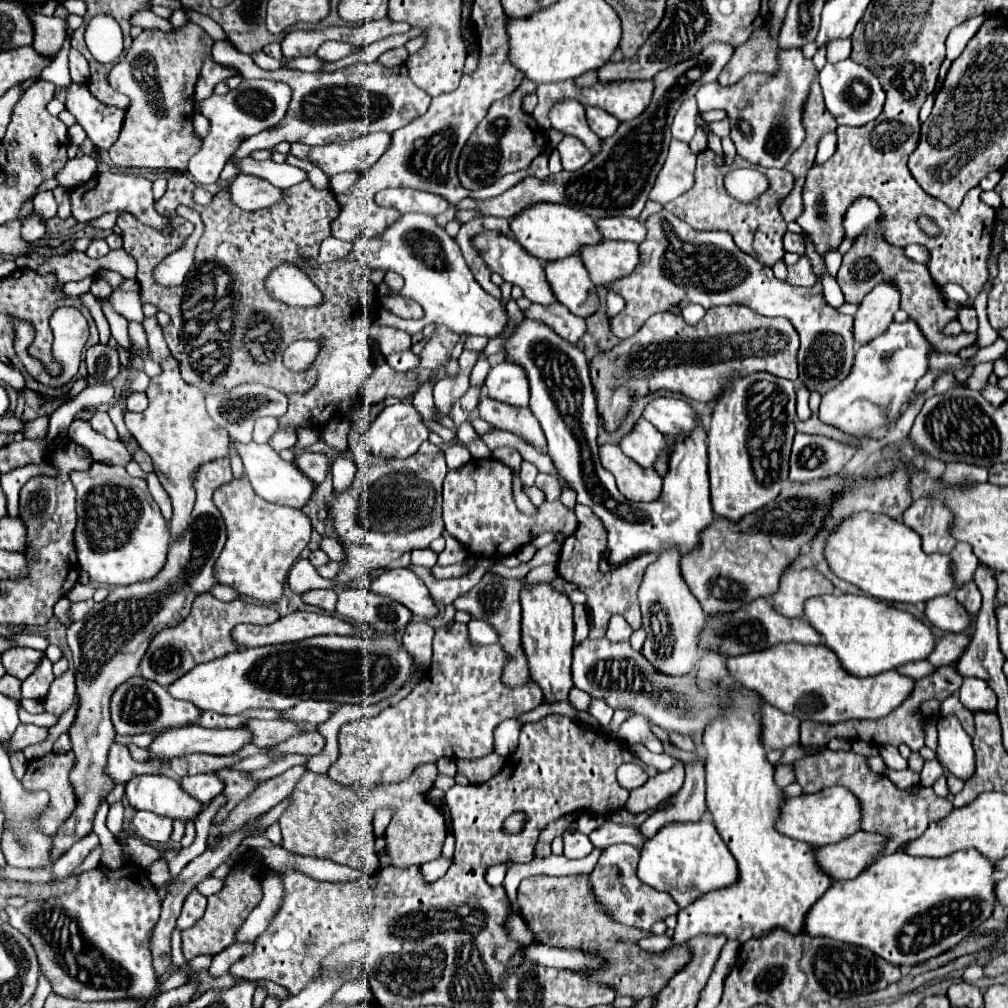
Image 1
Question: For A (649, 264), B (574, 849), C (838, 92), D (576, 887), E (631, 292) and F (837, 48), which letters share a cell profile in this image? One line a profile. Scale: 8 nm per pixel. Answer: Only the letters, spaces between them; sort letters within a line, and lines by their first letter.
A E
B
C
D
F

